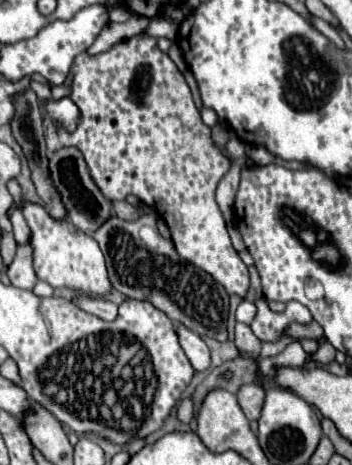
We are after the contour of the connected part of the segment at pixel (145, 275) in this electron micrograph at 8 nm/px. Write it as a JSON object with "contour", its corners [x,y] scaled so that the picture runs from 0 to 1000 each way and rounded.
{"contour":[[[406,447],[406,456],[412,460],[384,477],[344,473],[321,460],[259,503],[259,512],[287,529],[287,542],[310,546],[304,581],[321,624],[355,632],[361,641],[423,645],[497,697],[526,697],[565,723],[639,735],[651,632],[588,585],[520,559],[497,542],[491,520],[469,516],[446,499],[446,460],[429,447]]]}

